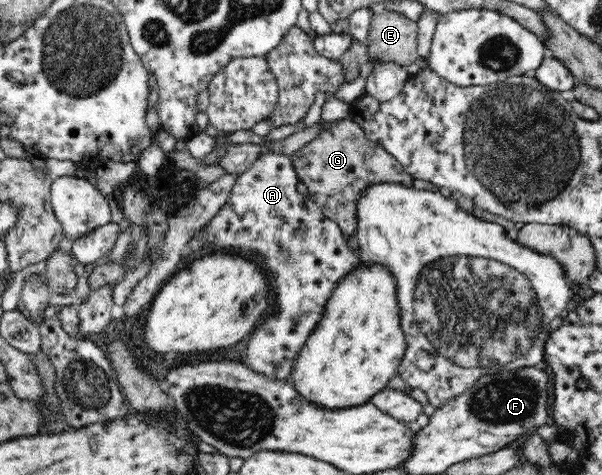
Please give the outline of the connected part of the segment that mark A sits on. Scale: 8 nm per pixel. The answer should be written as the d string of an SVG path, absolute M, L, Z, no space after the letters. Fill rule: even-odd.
M262 150L257 161L245 173L230 185L230 196L219 213L205 226L207 242L219 245L228 251L239 251L241 255L253 253L255 257L263 257L263 263L273 279L273 291L277 305L271 315L253 330L247 343L248 365L257 373L269 378L290 378L297 355L307 342L309 335L315 330L317 323L325 312L325 304L335 289L337 281L361 265L363 261L347 246L347 236L337 223L325 217L322 208L309 195L297 192L297 172L293 167L291 156L283 153Z

